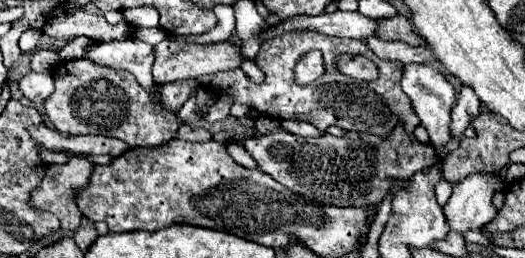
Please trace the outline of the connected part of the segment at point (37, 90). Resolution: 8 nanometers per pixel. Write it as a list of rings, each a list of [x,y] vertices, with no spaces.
[[[27,73],[19,81],[19,89],[29,101],[43,103],[53,93],[53,77],[43,73]]]

